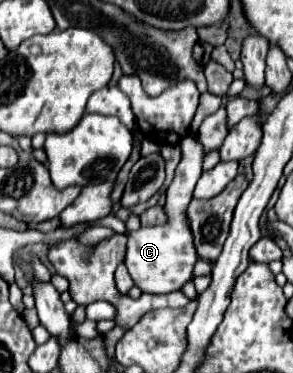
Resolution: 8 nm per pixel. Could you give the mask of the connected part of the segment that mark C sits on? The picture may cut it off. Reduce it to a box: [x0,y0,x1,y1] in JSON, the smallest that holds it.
[125,134,203,294]

